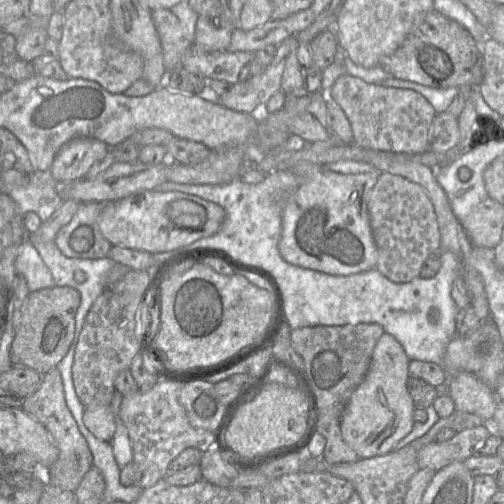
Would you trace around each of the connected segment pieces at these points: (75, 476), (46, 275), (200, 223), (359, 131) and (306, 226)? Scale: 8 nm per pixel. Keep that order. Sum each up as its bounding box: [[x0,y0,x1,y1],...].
[[22,367,93,492],[15,237,55,292],[98,189,224,254],[327,74,436,154],[278,163,379,275]]

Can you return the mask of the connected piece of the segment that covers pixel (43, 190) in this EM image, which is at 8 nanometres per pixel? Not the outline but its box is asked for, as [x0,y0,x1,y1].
[9,171,63,222]

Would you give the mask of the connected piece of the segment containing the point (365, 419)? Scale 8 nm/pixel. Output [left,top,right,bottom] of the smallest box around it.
[340,333,415,459]

